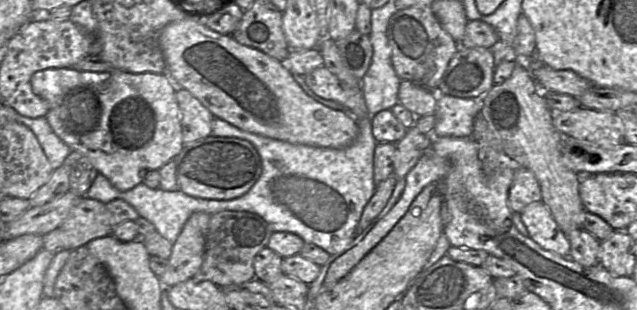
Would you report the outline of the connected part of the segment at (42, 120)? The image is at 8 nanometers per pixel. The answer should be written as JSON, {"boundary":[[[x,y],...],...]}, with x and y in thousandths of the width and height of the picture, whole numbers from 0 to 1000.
{"boundary":[[[30,368],[28,394],[55,432],[83,548],[99,532],[113,484],[86,432],[71,377],[46,381]]]}

